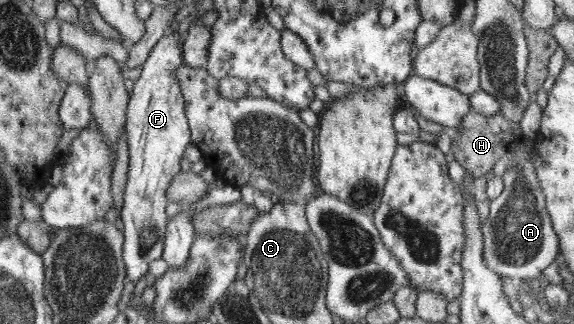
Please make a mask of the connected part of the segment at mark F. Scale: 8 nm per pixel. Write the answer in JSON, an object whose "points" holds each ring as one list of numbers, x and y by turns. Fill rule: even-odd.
{"points":[[178,30,165,35,149,53,142,64,143,70,137,81,130,84,130,97,126,108,125,132,129,147,129,166,121,211,124,249,122,260,126,265,128,279,135,284,148,273,152,261,163,258,164,241,169,217,166,214,166,192,174,177,181,170,180,160,184,150,191,144,191,129,185,114,183,93,175,71,185,64,182,59,182,39]]}

